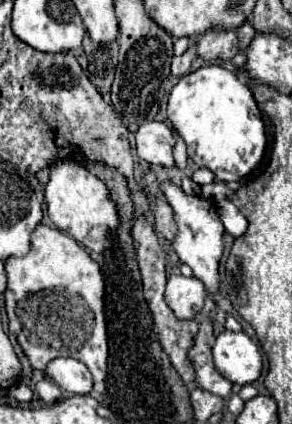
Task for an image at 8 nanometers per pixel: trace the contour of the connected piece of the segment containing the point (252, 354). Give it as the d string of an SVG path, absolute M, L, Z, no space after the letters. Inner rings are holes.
M222 331L212 347L212 359L222 377L236 385L254 383L262 371L258 345L244 331Z

